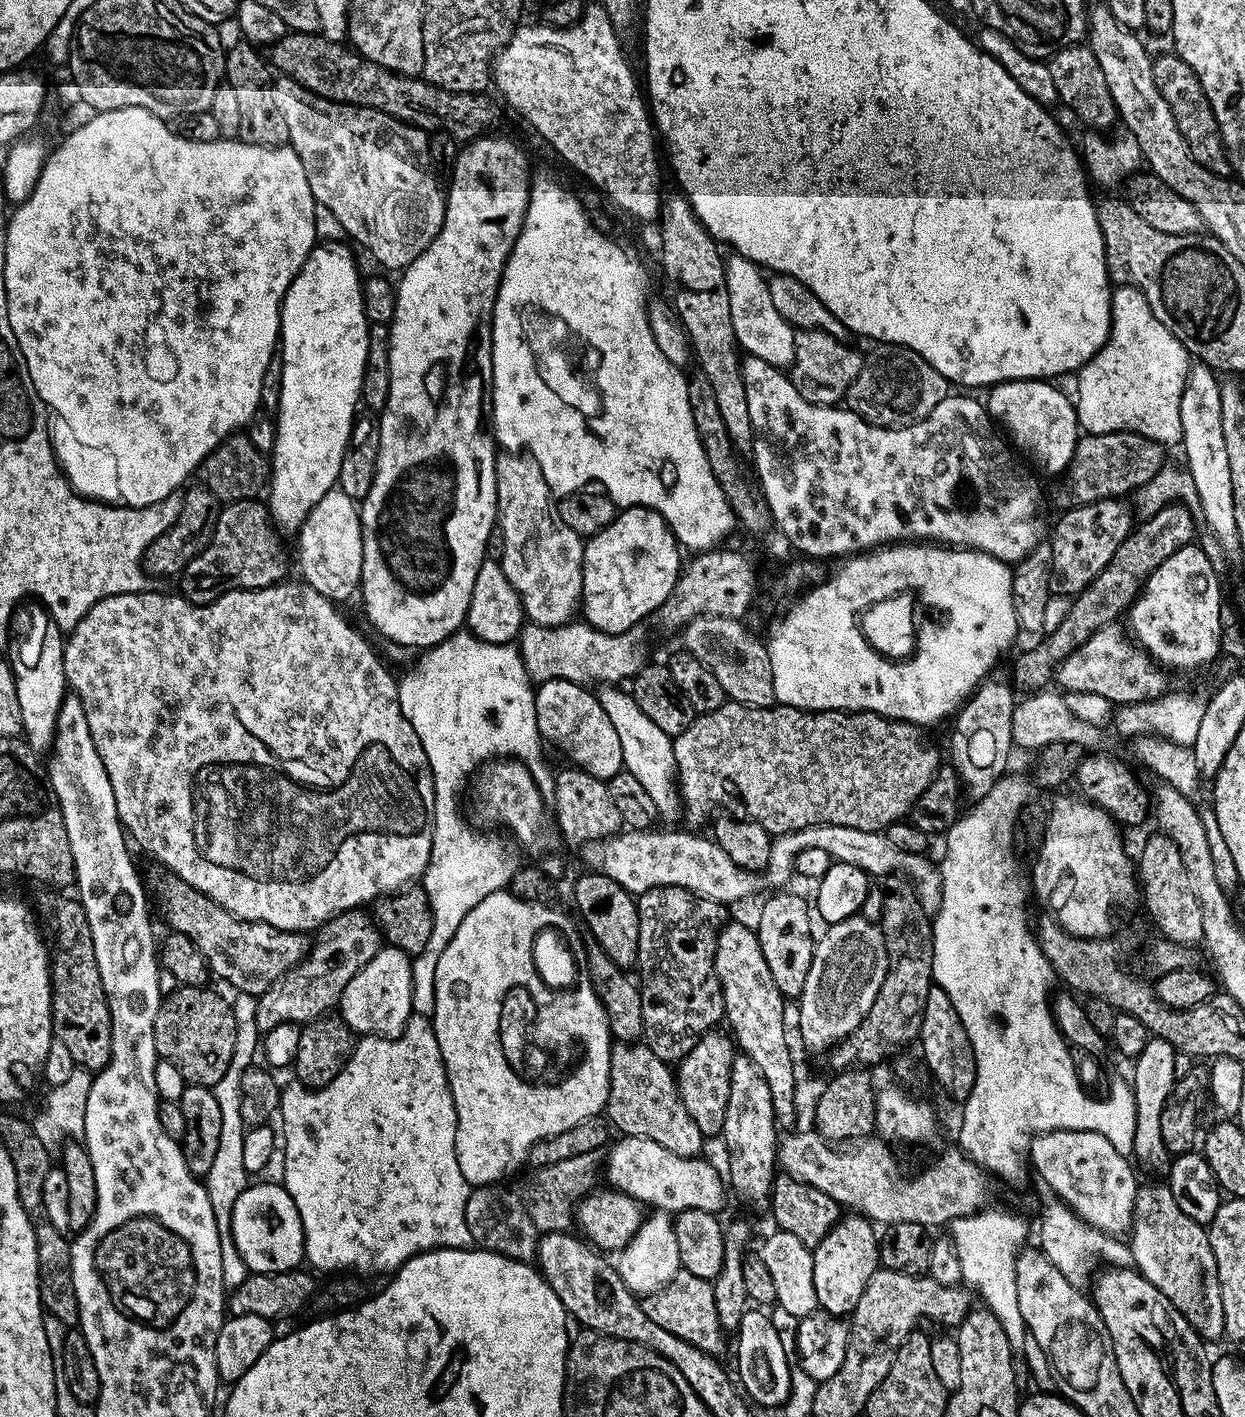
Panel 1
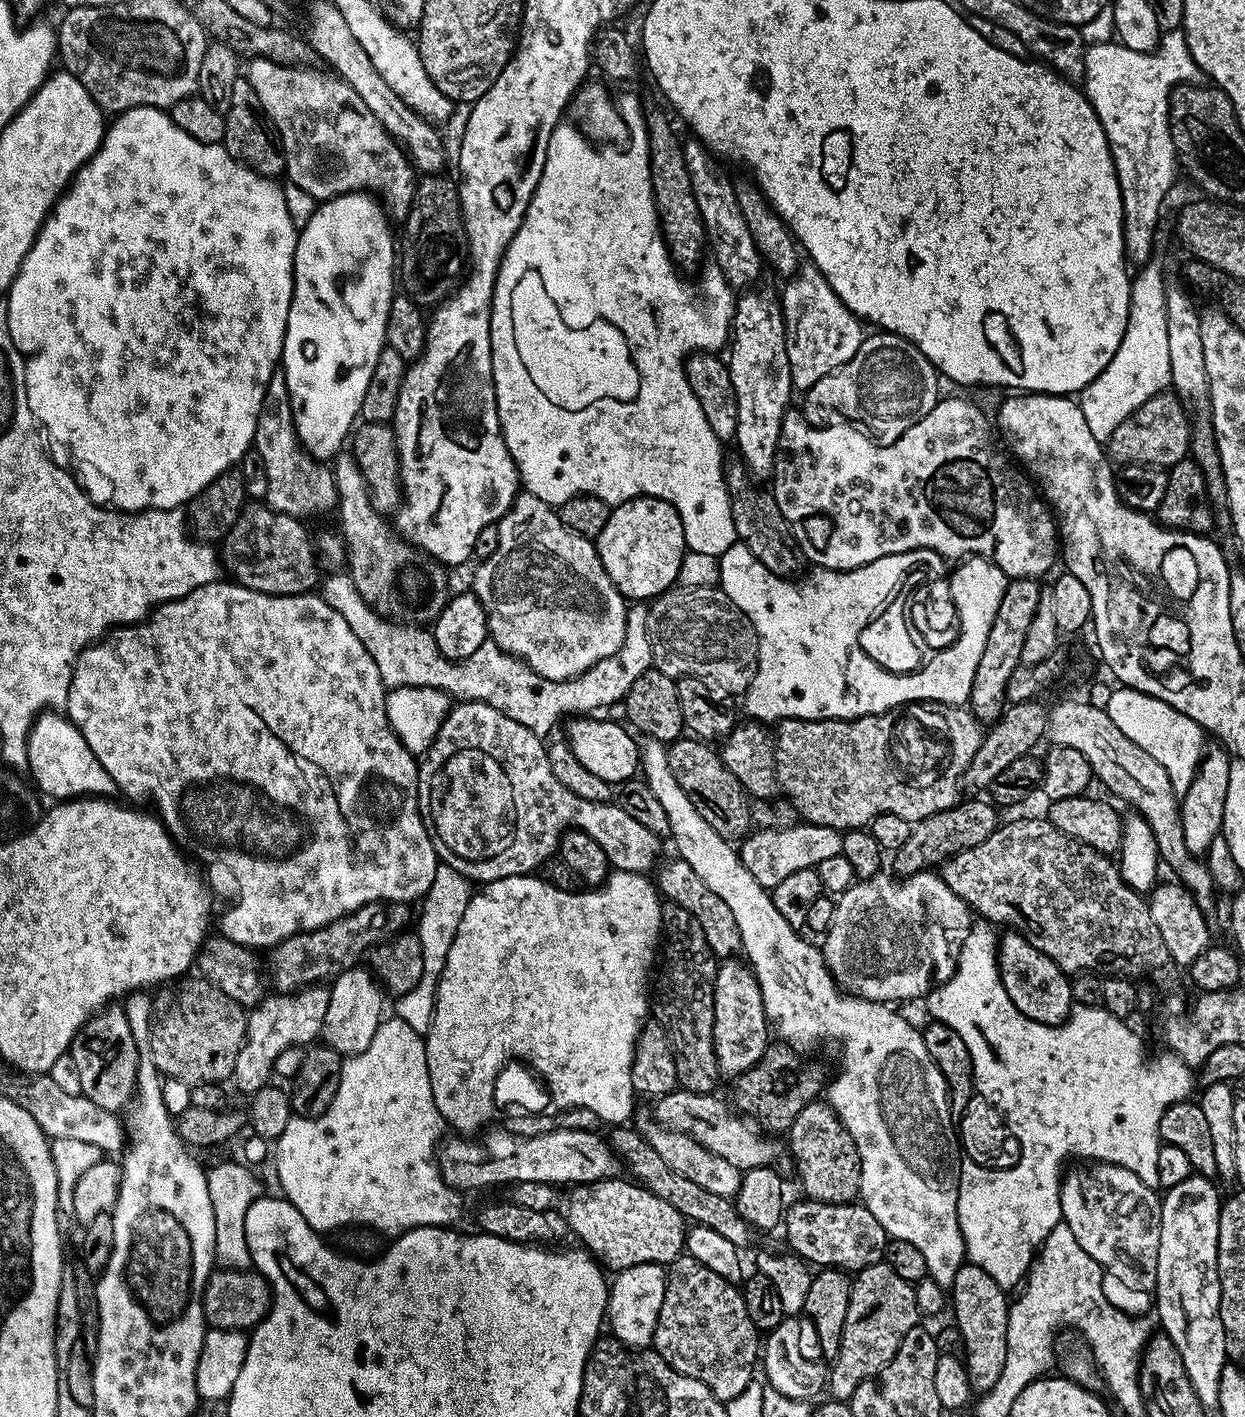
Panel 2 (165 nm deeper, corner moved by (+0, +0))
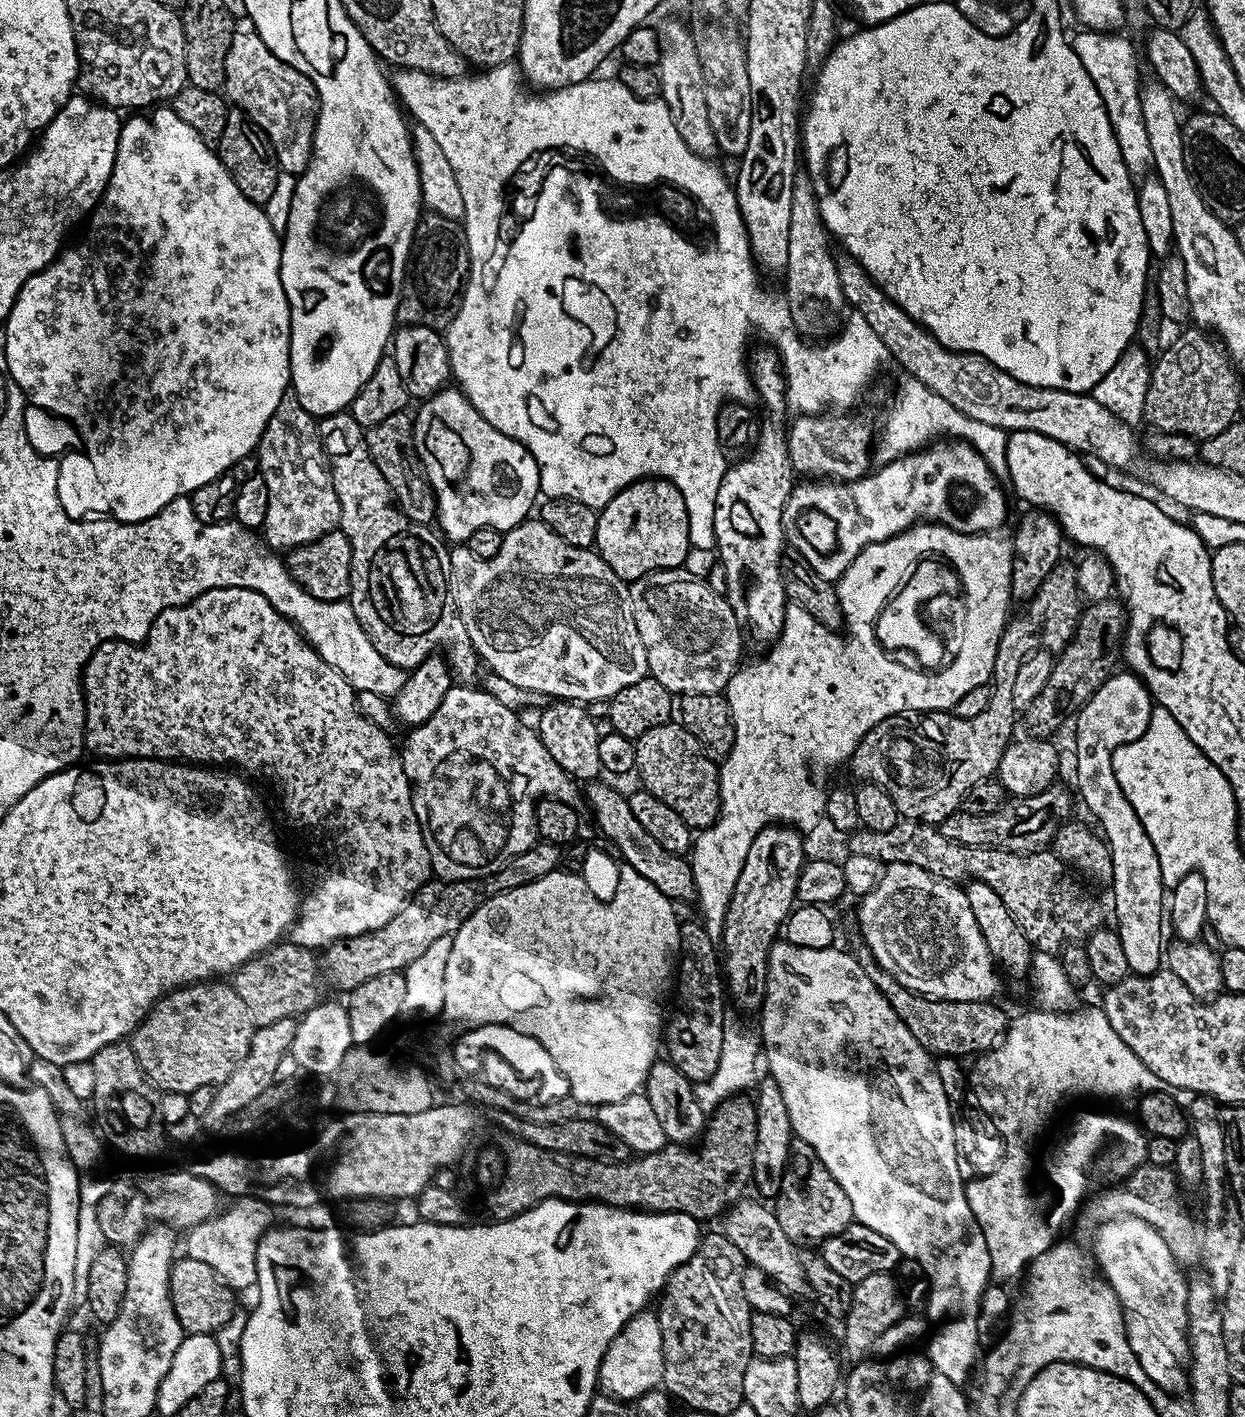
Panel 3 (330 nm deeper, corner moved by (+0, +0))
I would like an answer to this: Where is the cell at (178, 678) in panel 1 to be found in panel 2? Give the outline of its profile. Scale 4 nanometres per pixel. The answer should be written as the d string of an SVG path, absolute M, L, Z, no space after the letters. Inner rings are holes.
M217 582L207 584L201 588L195 588L193 592L182 598L168 600L165 604L153 608L150 615L141 620L139 624L117 626L111 629L103 638L89 644L77 656L76 665L72 671L72 681L70 682L68 703L66 705L68 719L84 735L90 750L94 750L94 758L98 758L98 762L102 762L106 774L110 774L110 778L114 778L117 789L121 793L125 792L126 795L134 799L131 800L134 802L140 802L136 800L153 800L157 808L155 808L155 811L165 828L167 828L168 833L172 835L172 839L176 841L177 845L182 846L185 853L191 854L193 857L196 855L205 864L202 872L206 877L209 889L219 899L221 896L224 900L232 900L232 908L226 909L221 916L219 913L219 935L230 938L234 942L253 950L261 950L260 948L271 950L286 938L293 936L295 932L313 932L315 928L325 928L330 922L342 920L344 917L349 916L351 912L357 912L358 909L367 904L419 901L428 893L430 886L434 882L438 861L434 846L426 834L426 826L420 817L420 803L418 802L420 769L418 760L413 753L406 750L406 746L402 746L402 742L396 737L394 730L390 726L388 715L386 714L386 702L384 701L386 689L382 678L378 674L378 666L374 662L374 658L370 658L366 646L362 646L362 642L358 642L358 634L354 634L354 630L350 630L350 622L346 622L346 618L342 618L342 614L338 614L338 610L334 610L334 606L330 606L323 595L271 596L270 594L262 594L261 592L244 588L241 584L235 582L227 583Z

